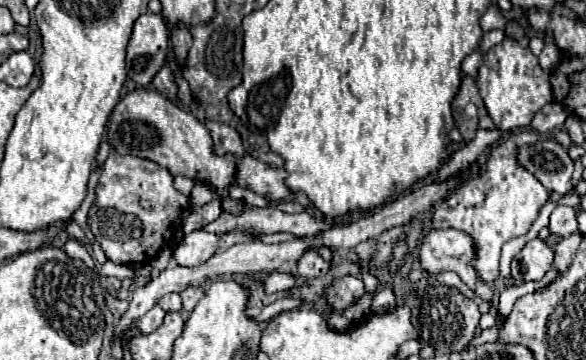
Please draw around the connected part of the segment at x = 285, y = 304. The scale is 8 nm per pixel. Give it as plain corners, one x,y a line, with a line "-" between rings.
284,297
284,299
278,299
278,301
266,305
266,307
260,311
260,315
253,319
256,323
268,323
272,317
276,317
276,315
280,315
280,313
284,313
284,311
296,309
296,307
300,307
300,301
294,301
294,299
290,299
290,297

